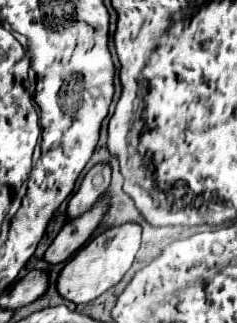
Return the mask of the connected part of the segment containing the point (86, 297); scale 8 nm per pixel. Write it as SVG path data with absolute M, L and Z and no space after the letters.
M121 224L103 230L99 236L89 240L83 248L79 248L73 258L63 266L59 280L57 280L57 290L65 300L71 300L73 304L87 304L113 288L125 272L131 268L135 254L141 244L141 224Z

